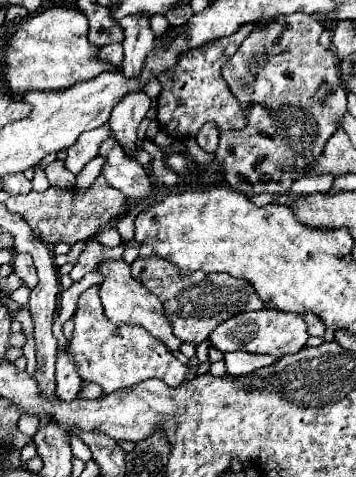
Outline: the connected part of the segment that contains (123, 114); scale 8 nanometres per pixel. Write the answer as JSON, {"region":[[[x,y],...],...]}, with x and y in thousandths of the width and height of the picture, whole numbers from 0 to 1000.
{"region":[[[390,191],[390,195],[362,195],[357,203],[346,203],[346,212],[334,212],[312,233],[306,266],[323,291],[334,296],[334,304],[351,312],[351,325],[362,333],[379,333],[379,321],[390,317],[385,266],[396,249],[413,241],[419,220],[424,220],[419,203],[402,191]]]}

